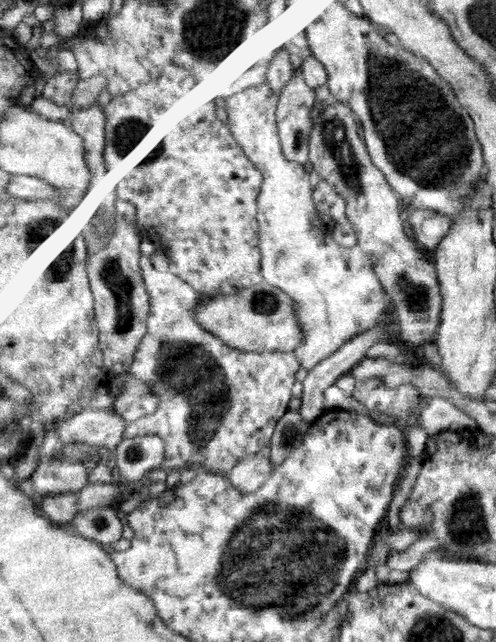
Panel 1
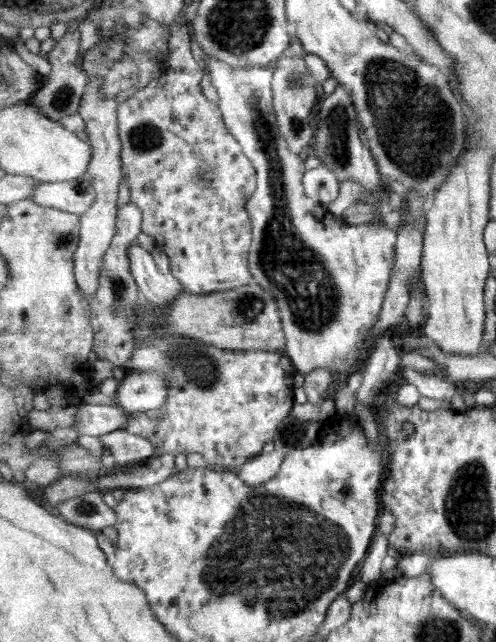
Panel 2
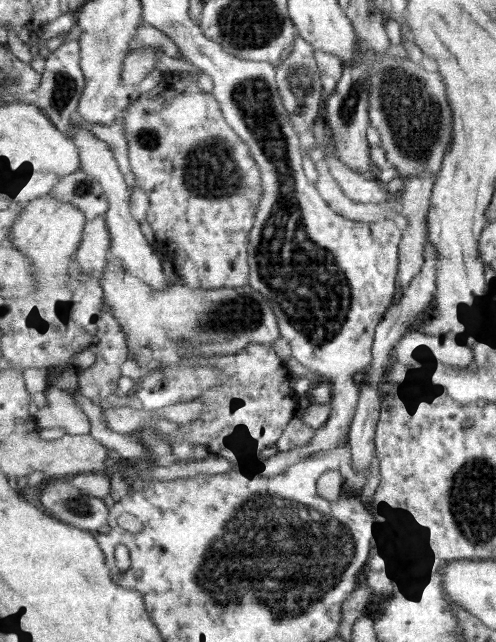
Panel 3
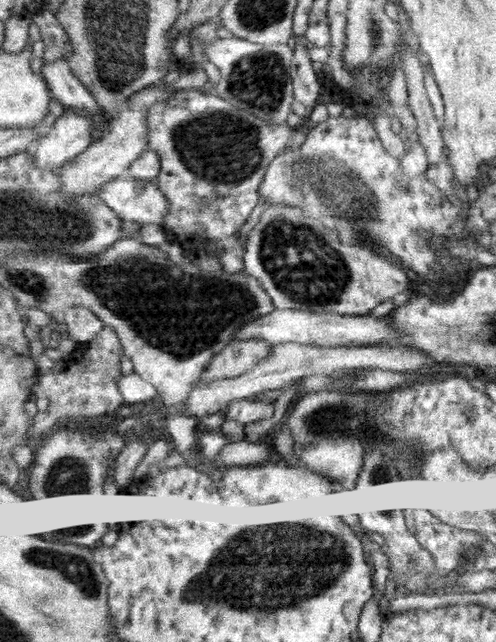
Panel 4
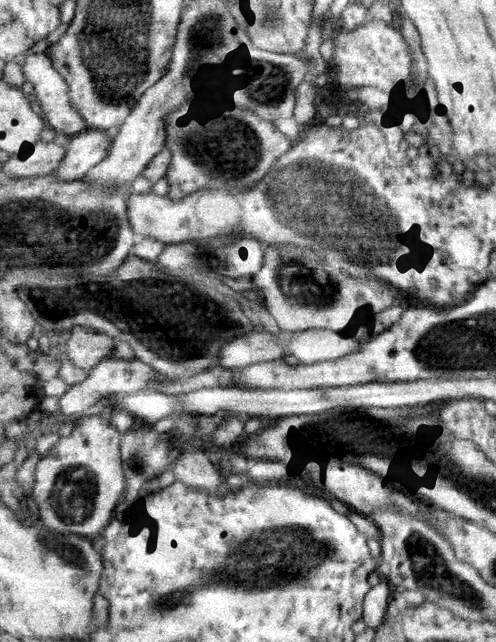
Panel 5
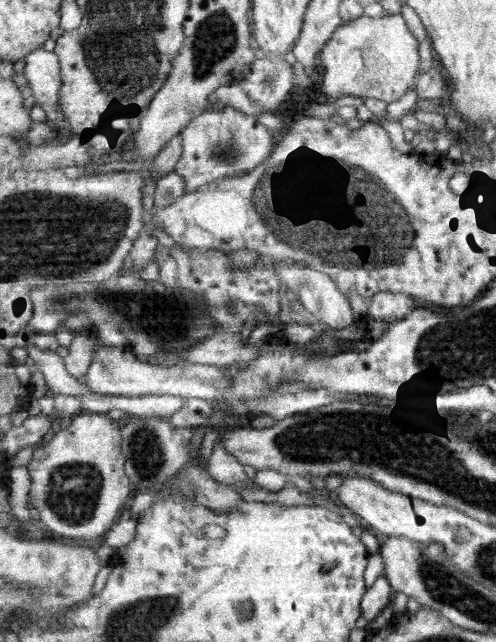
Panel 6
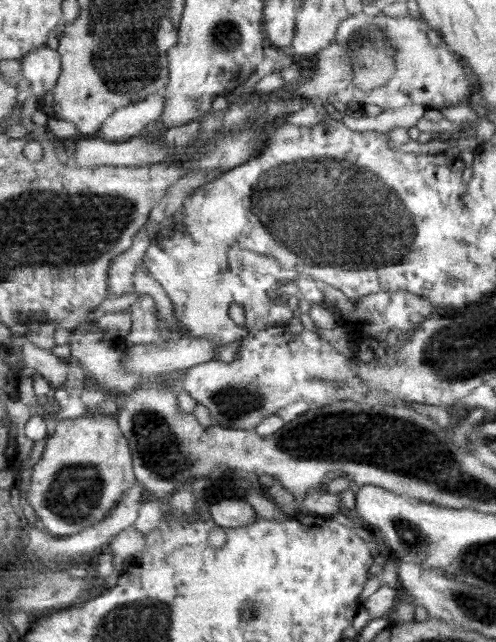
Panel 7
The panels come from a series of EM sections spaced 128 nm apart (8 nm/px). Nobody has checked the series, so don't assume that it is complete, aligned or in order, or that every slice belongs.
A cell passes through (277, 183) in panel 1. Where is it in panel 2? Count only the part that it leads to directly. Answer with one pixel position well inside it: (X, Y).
(330, 279)

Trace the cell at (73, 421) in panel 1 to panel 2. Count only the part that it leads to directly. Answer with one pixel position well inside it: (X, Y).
(95, 420)

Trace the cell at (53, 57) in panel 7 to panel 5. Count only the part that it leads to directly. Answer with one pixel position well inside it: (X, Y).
(51, 87)

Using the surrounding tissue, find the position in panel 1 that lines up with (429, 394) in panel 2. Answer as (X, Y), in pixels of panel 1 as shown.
(436, 403)

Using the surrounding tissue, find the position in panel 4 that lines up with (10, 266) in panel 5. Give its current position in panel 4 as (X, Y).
(7, 251)

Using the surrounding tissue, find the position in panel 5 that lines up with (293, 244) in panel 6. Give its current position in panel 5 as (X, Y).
(293, 241)

